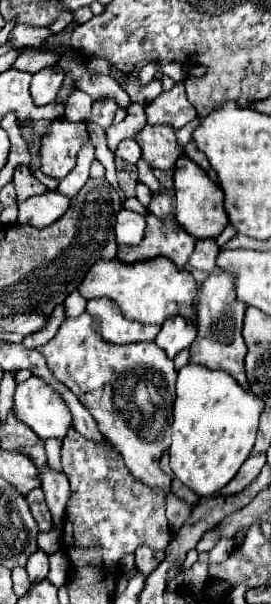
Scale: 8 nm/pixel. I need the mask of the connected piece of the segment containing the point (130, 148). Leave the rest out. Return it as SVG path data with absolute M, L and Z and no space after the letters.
M125 138L115 148L115 156L129 162L129 164L137 164L137 160L141 158L141 148L137 142L133 142L133 138Z

